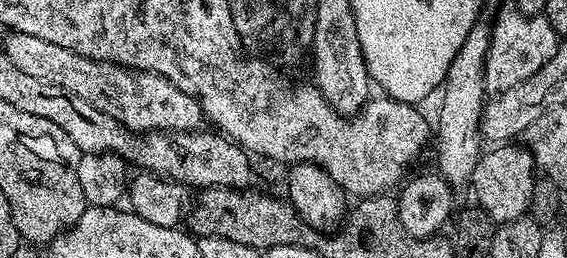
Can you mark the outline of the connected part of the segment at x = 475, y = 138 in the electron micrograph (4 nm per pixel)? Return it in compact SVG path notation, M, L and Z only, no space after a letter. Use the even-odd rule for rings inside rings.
M485 23L477 24L467 35L463 47L459 47L459 55L451 63L445 76L445 84L441 97L441 114L435 121L435 145L437 141L437 165L442 177L448 185L468 186L473 179L477 160L483 152L483 118L487 104L487 88L485 71L489 61L489 44L491 29Z

